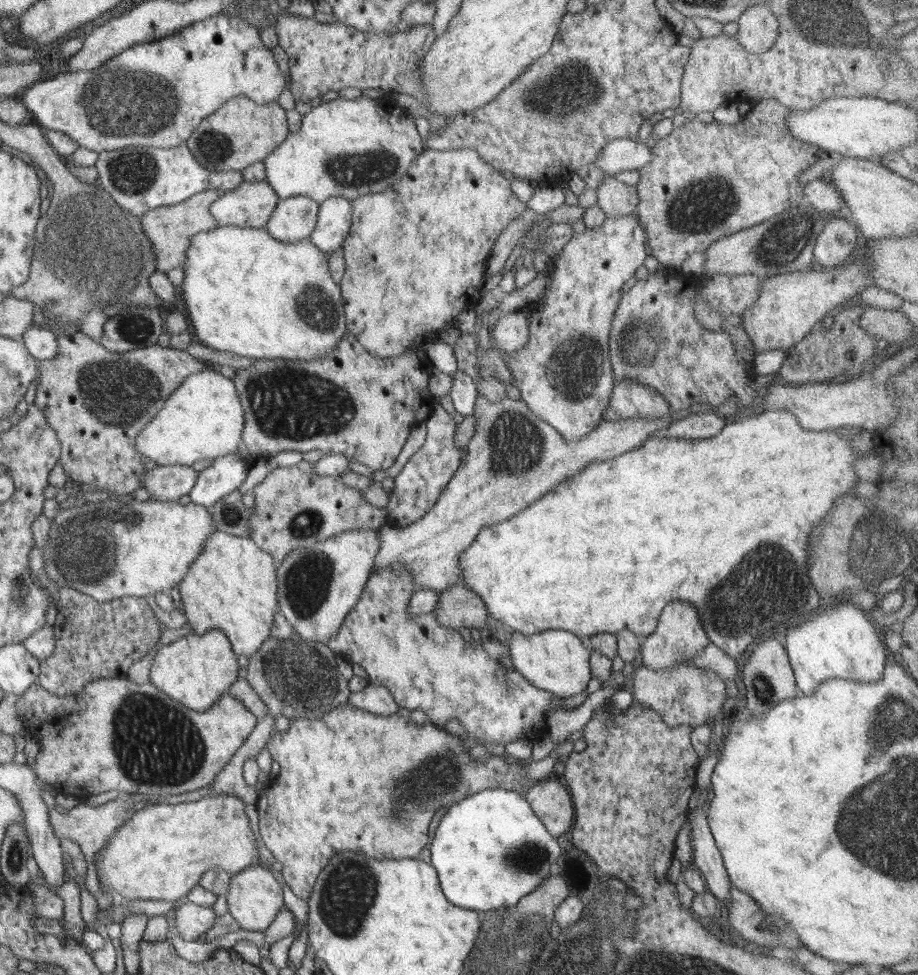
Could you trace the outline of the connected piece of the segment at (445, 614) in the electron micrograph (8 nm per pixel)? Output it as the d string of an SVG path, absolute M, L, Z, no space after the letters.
M464 584L451 585L439 593L433 613L442 626L458 630L472 627L481 629L486 624L491 625L487 604Z

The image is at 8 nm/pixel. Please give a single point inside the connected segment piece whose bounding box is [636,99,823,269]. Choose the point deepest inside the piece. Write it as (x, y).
(706, 181)

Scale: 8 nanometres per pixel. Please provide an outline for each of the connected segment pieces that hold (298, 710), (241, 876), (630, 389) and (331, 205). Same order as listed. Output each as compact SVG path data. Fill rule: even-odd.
M296 633L290 638L276 638L270 635L252 656L249 657L248 675L246 680L250 686L263 698L269 714L276 716L283 714L288 719L307 718L320 720L325 712L336 708L343 702L348 702L350 692L347 688L347 680L338 671L336 655L325 643L306 641Z
M253 864L238 874L231 875L229 891L225 894L228 900L228 912L236 919L242 930L265 932L274 922L284 904L282 887L277 877L272 875L266 864Z
M622 379L613 381L613 393L603 418L659 418L669 411L667 400L657 390L639 382Z
M330 197L319 205L317 223L309 239L327 254L343 246L352 222L351 199Z

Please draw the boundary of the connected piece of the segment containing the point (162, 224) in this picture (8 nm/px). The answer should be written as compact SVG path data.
M210 189L194 194L184 202L174 205L159 206L145 212L142 217L142 226L145 235L151 240L157 270L167 273L174 268L182 267L186 262L186 251L191 243L191 238L199 232L206 232L218 226L216 219L211 215L210 207L222 192Z

